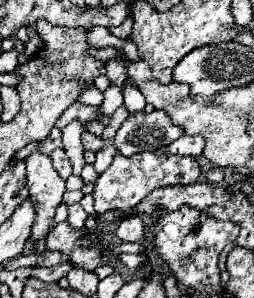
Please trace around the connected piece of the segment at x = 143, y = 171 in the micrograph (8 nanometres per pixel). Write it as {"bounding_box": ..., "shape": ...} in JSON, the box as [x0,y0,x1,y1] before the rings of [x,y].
{"bounding_box":[94,150,200,214],"shape":[[[162,150],[156,152],[138,152],[132,156],[122,156],[116,154],[112,164],[100,174],[96,186],[94,186],[94,210],[98,214],[104,214],[108,210],[130,210],[138,202],[146,198],[152,190],[160,186],[170,186],[170,184],[192,184],[200,176],[200,166],[192,156],[170,156],[166,158]]]}

